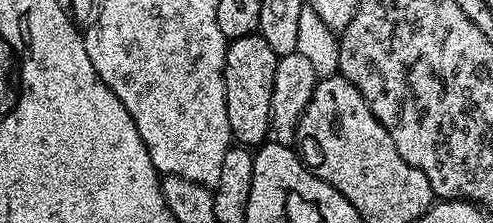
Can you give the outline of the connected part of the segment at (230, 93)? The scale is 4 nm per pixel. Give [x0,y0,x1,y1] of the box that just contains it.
[224,32,278,147]

